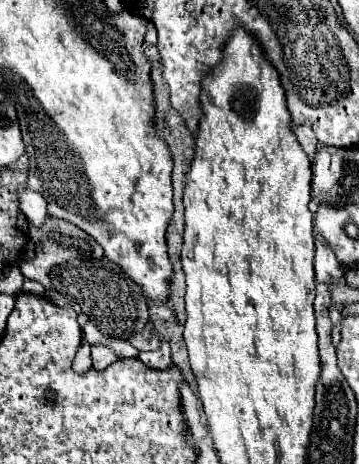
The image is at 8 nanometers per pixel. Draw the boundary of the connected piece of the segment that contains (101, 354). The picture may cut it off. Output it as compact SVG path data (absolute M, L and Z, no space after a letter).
M92 346L92 362L94 362L94 368L104 370L106 366L110 366L116 360L118 360L118 356L110 348L106 348L106 346Z

